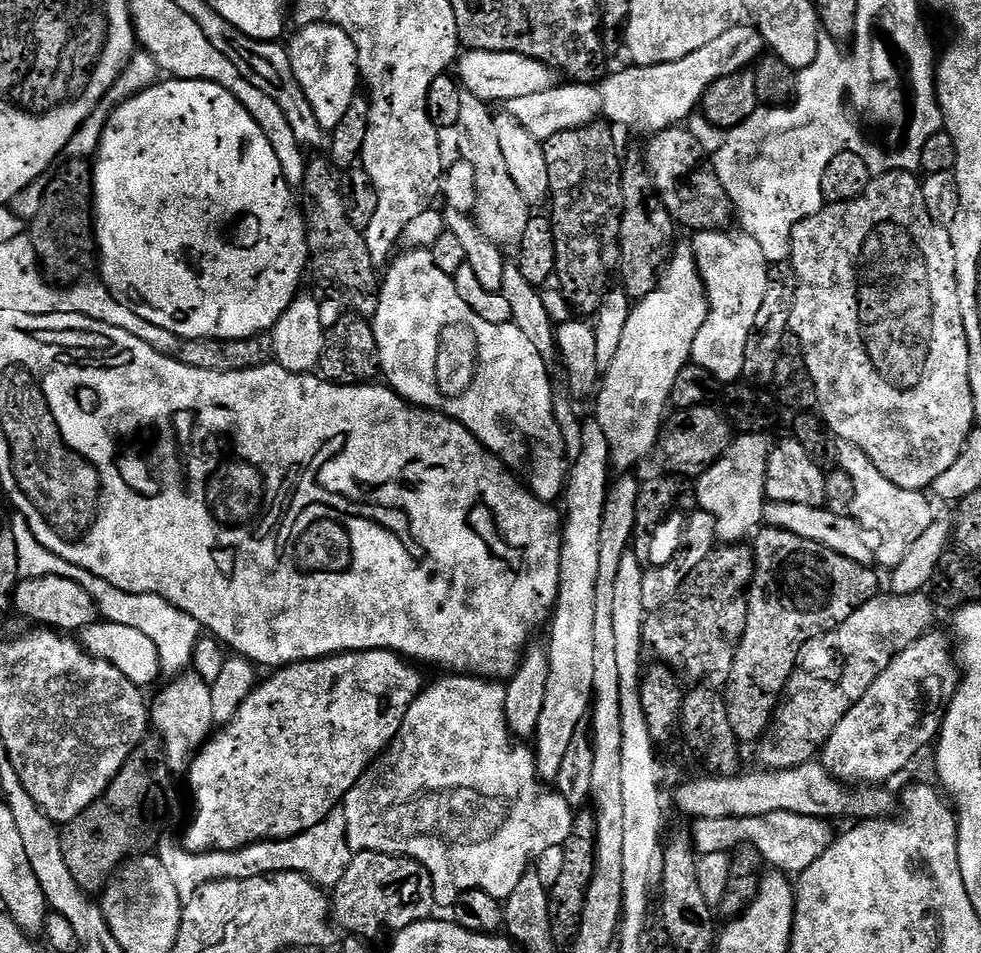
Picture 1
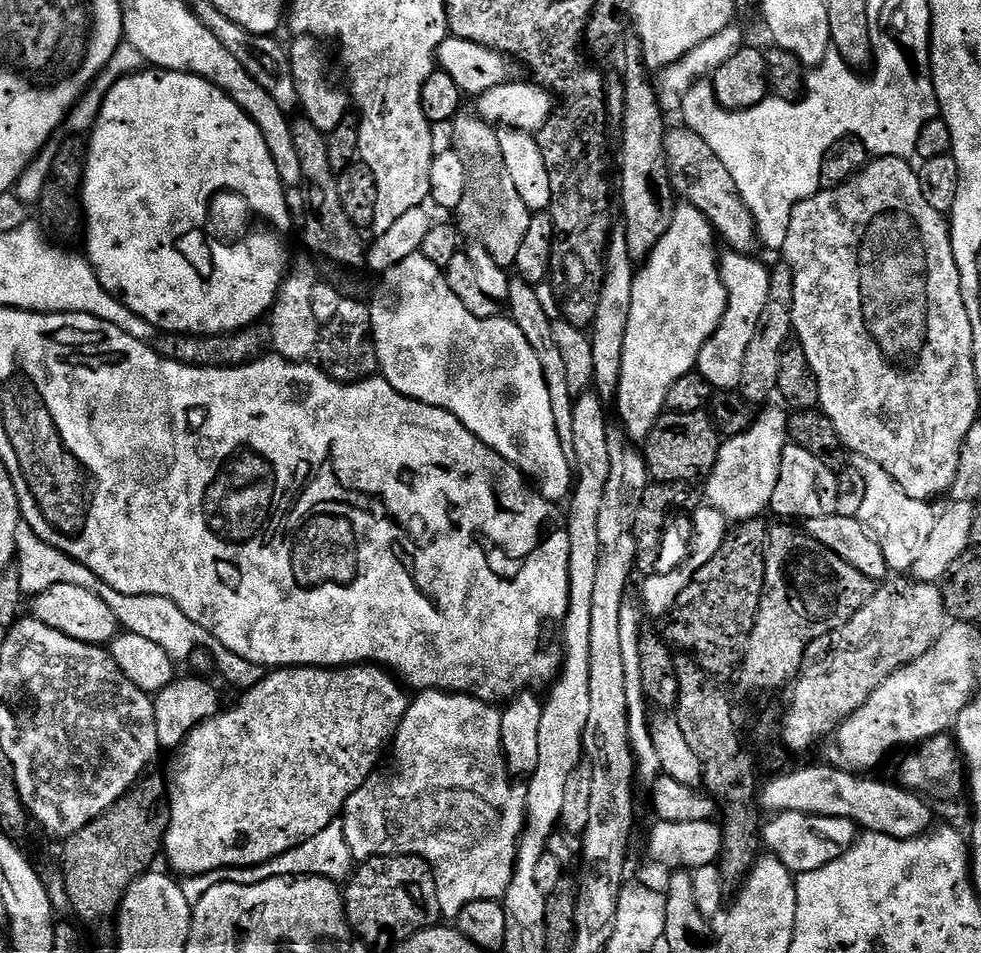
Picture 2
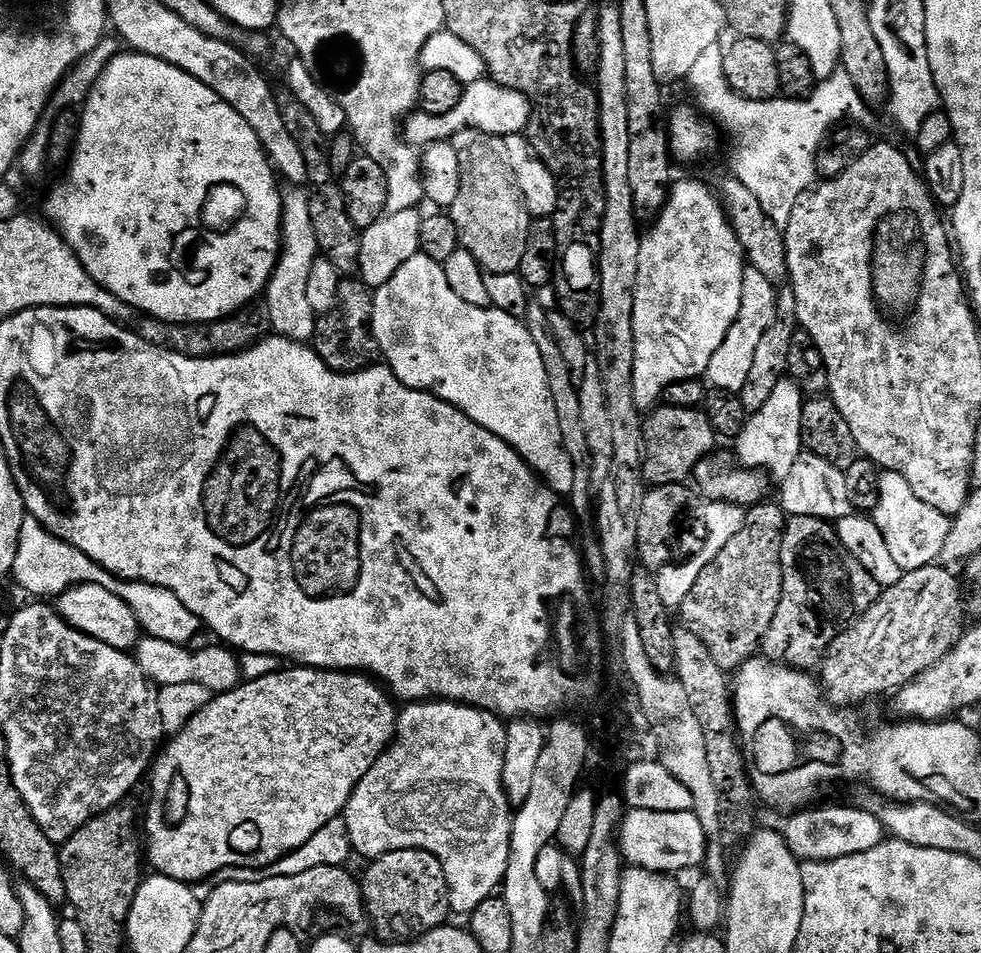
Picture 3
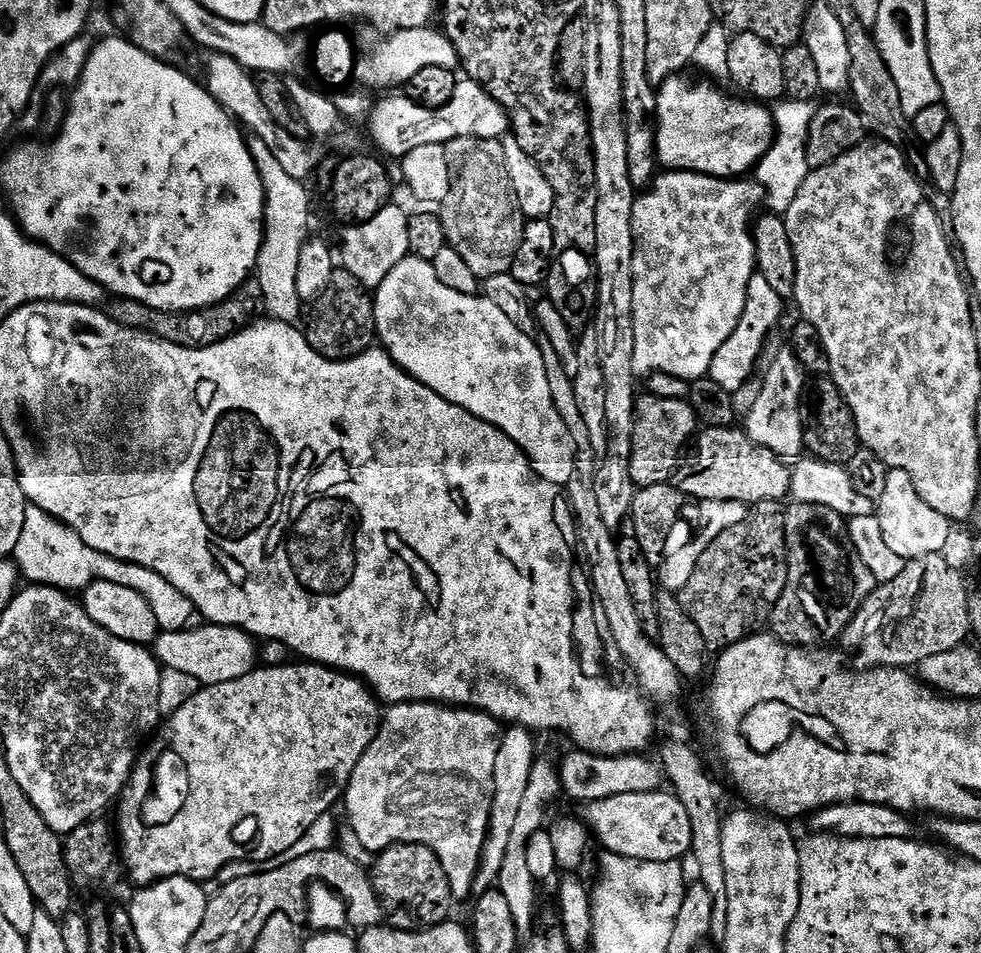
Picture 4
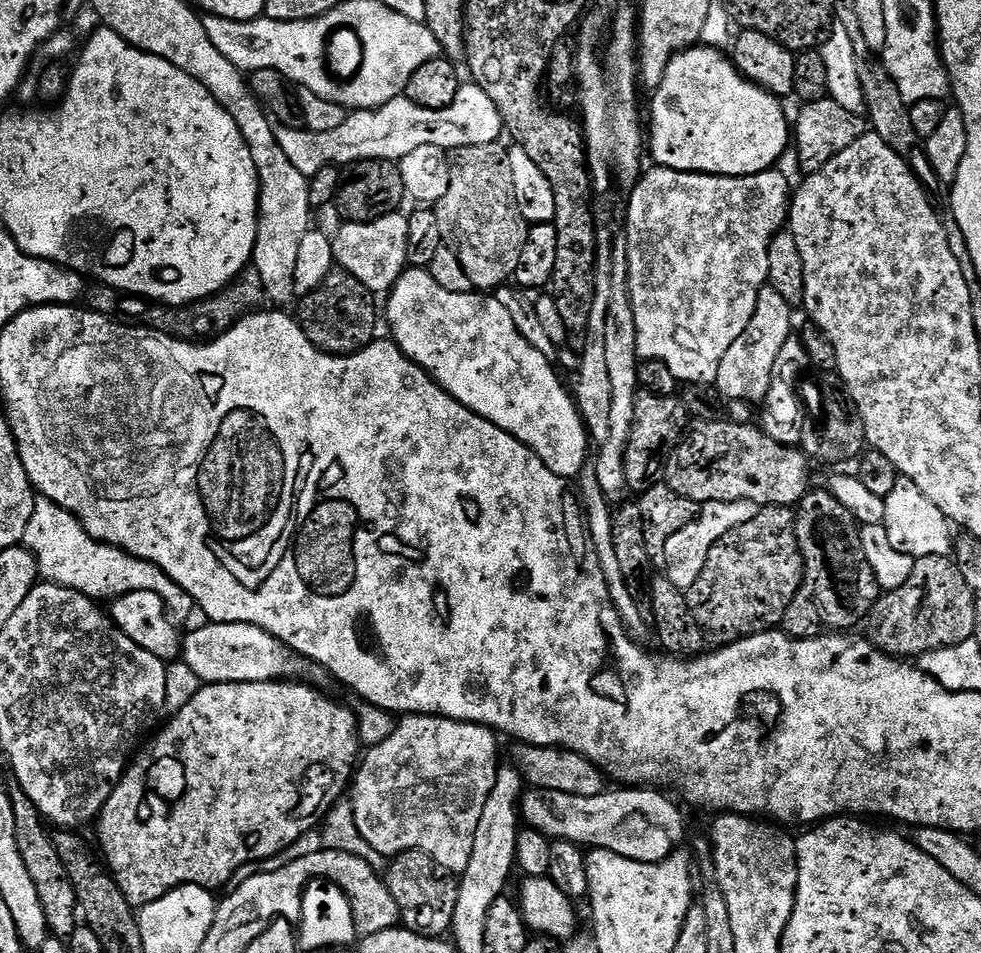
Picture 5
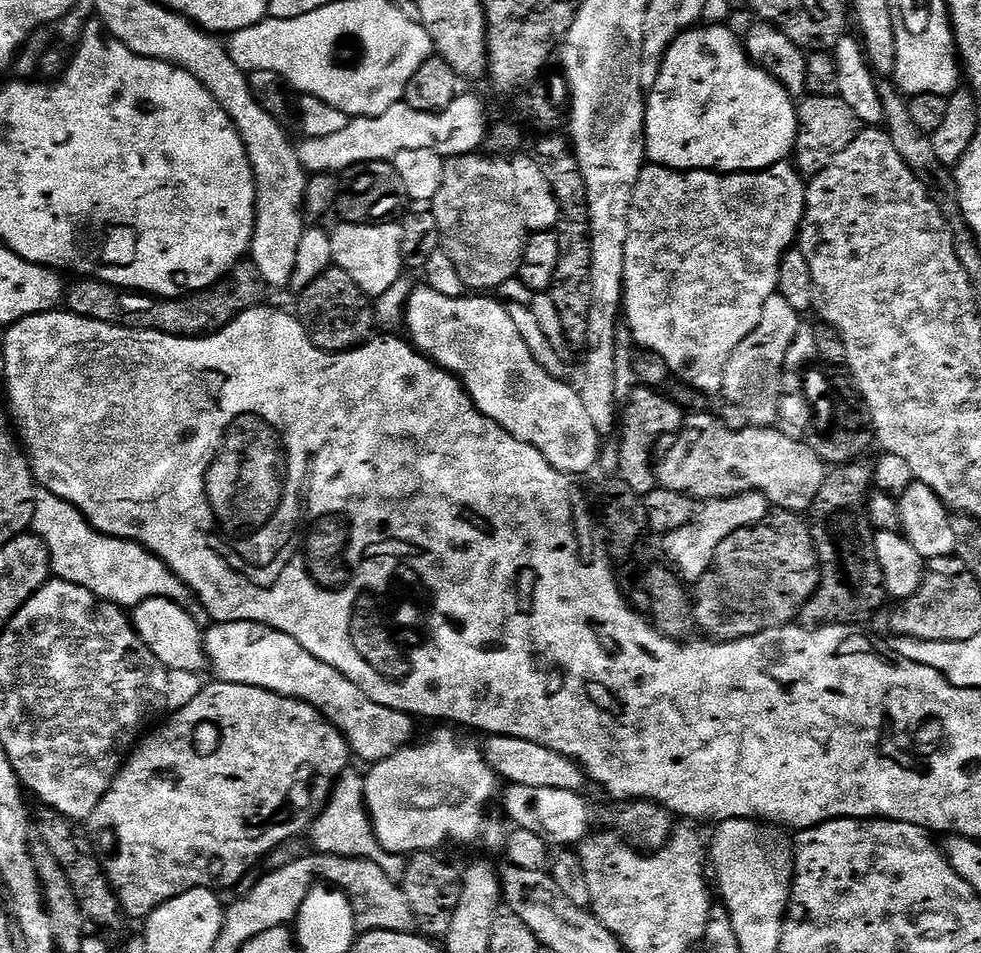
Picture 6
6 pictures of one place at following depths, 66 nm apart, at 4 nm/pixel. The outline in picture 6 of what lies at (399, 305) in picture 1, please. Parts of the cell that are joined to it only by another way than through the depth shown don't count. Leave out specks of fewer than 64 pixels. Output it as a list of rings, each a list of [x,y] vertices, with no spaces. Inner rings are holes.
[[[435,286],[413,287],[408,295],[408,306],[404,309],[403,323],[408,324],[406,336],[416,351],[423,352],[432,363],[452,373],[463,383],[477,410],[514,434],[514,438],[534,446],[534,450],[538,450],[550,466],[573,478],[580,478],[592,467],[595,469],[601,454],[602,438],[586,415],[586,406],[582,406],[579,391],[564,380],[556,380],[549,372],[542,370],[538,362],[534,362],[534,354],[530,354],[526,342],[522,342],[507,307],[499,299],[491,300],[488,294],[452,295],[456,294],[449,294]]]

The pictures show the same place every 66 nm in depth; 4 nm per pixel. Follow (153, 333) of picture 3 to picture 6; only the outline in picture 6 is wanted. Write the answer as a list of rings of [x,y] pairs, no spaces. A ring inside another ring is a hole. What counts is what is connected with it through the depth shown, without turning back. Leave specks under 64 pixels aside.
[[[245,258],[239,264],[232,267],[231,273],[218,281],[214,286],[210,286],[201,292],[190,292],[182,296],[171,298],[157,298],[147,294],[133,292],[131,290],[121,290],[112,284],[107,284],[101,280],[91,278],[80,278],[75,281],[77,284],[67,289],[66,308],[76,316],[90,318],[98,322],[107,324],[118,324],[125,328],[142,328],[145,332],[165,332],[171,336],[186,336],[195,338],[206,336],[227,326],[234,318],[238,318],[246,310],[261,307],[265,303],[264,295],[270,292],[266,278],[262,278],[262,273],[258,266],[252,264],[251,259]]]

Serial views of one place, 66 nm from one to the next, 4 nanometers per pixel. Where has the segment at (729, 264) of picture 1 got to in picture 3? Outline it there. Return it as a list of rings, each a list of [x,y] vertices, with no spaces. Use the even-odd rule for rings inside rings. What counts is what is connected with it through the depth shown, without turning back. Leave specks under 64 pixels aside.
[[[749,267],[742,282],[742,306],[738,310],[738,318],[734,326],[726,334],[714,356],[710,358],[710,366],[706,373],[706,380],[713,388],[721,388],[727,392],[740,393],[749,377],[750,366],[753,365],[754,353],[761,341],[764,332],[768,331],[778,319],[776,313],[777,289],[770,282],[766,282],[763,274]]]

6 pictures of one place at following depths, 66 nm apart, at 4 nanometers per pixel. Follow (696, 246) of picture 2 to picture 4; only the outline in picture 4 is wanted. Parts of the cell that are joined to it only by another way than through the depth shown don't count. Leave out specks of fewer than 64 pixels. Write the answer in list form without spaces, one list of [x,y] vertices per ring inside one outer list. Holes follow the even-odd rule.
[[[668,170],[657,175],[647,191],[637,195],[634,206],[634,370],[637,377],[647,378],[654,372],[665,372],[674,374],[683,380],[695,382],[708,376],[710,366],[714,362],[714,354],[718,350],[722,350],[726,340],[734,334],[734,330],[743,316],[743,311],[746,310],[748,287],[753,276],[757,275],[756,238],[752,227],[754,217],[761,211],[761,209],[759,210],[760,204],[762,208],[765,200],[764,189],[751,179],[704,176],[701,172],[675,170]]]

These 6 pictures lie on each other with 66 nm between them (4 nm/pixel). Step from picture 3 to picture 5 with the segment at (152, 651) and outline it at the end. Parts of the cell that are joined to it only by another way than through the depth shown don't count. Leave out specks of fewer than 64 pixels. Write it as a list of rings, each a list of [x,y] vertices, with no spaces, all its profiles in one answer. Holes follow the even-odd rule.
[[[204,622],[201,628],[185,635],[182,640],[182,663],[194,670],[204,684],[249,684],[250,682],[275,682],[277,680],[295,681],[299,678],[303,683],[321,686],[329,683],[327,670],[313,660],[306,660],[293,648],[288,648],[281,640],[274,638],[266,630],[249,624],[214,624]]]

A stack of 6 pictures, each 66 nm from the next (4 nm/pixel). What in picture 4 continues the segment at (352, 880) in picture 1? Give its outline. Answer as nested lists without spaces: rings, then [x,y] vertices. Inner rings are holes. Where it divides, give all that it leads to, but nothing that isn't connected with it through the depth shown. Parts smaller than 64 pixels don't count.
[[[395,844],[375,857],[370,875],[376,897],[390,909],[391,927],[402,932],[415,932],[434,928],[451,917],[448,915],[452,912],[454,901],[450,882],[434,850],[421,844]]]

